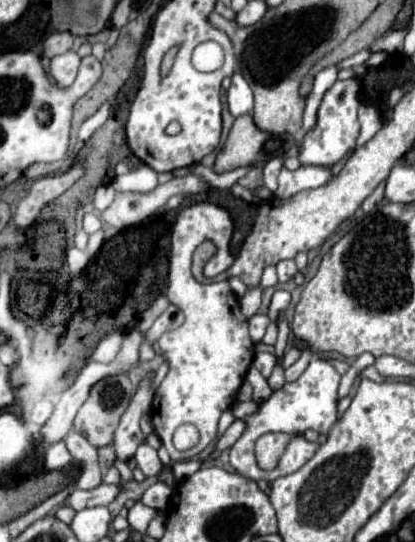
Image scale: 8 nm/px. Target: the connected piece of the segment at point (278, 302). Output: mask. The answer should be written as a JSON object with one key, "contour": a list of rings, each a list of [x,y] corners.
{"contour":[[[275,291],[275,295],[273,295],[273,299],[271,299],[271,307],[269,307],[269,317],[271,317],[271,321],[277,321],[277,313],[279,311],[285,311],[287,309],[287,305],[289,305],[289,301],[291,301],[291,295],[289,295],[289,291]]]}

